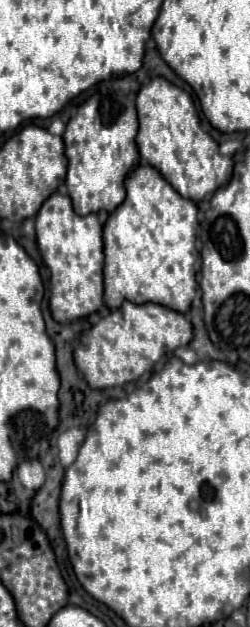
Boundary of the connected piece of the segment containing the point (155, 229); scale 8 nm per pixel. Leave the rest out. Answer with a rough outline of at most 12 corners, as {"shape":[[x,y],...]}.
{"shape":[[149,164],[103,226],[105,306],[187,312],[197,204]]}

